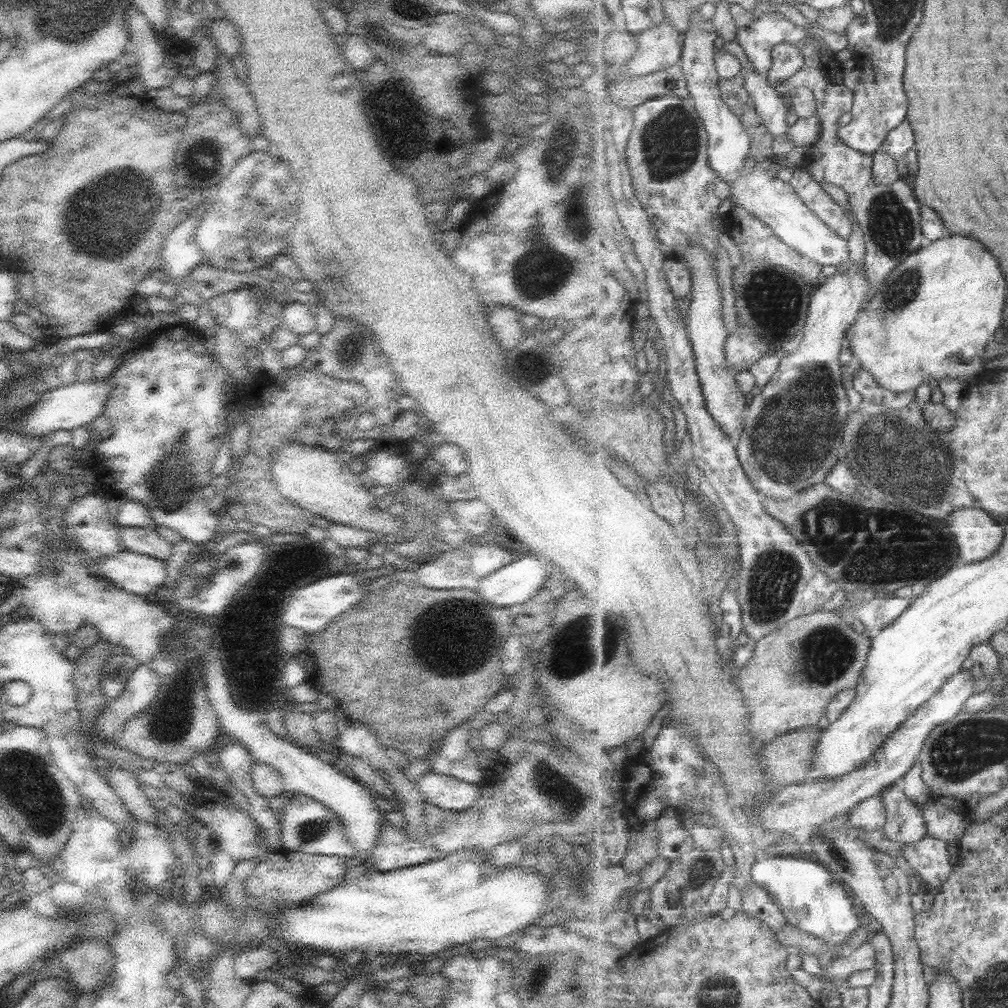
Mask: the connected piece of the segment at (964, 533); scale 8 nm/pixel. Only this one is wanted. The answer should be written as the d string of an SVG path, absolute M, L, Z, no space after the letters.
M964 507L964 509L954 511L950 518L952 519L955 542L958 542L958 546L960 546L962 564L980 563L988 560L992 555L996 555L1006 539L1006 524L998 522L987 510Z

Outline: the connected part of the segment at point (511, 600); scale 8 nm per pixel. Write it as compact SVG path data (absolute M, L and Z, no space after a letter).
M528 554L484 578L480 582L480 594L494 606L522 606L540 592L548 576L548 564L542 564L536 556Z

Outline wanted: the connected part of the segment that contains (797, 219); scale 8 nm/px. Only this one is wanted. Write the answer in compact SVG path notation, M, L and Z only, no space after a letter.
M746 166L740 172L740 178L732 182L733 196L731 201L734 206L743 211L754 214L771 227L775 234L796 248L807 258L823 266L835 266L842 269L845 265L852 266L852 250L848 240L837 234L824 220L820 219L797 194L791 182L783 182L778 178L778 167Z

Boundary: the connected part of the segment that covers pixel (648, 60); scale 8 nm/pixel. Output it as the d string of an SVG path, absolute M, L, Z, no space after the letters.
M670 20L650 27L638 36L638 47L634 58L623 68L608 73L612 77L628 78L669 69L682 60L684 39L684 35Z

